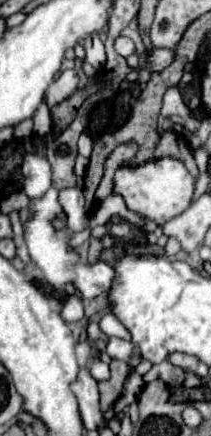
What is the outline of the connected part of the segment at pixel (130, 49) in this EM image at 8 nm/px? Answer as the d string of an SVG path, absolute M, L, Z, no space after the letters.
M117 37L115 41L115 51L123 57L129 57L135 53L135 43L129 37Z

